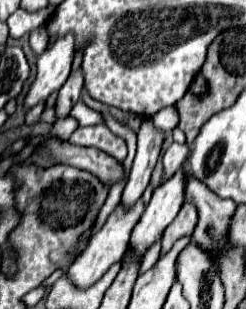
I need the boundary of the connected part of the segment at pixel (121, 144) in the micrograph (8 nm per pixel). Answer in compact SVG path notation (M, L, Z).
M94 125L94 127L78 127L70 141L74 145L84 145L84 147L96 147L102 149L118 159L126 159L126 141L122 137L116 137L106 125Z

